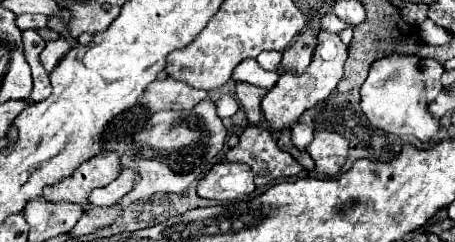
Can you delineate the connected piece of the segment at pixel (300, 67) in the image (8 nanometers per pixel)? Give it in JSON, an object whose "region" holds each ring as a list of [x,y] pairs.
{"region":[[[308,27],[302,35],[298,35],[296,43],[282,53],[282,63],[278,69],[284,73],[288,73],[288,71],[302,73],[312,61],[314,47],[316,47],[316,31],[312,27]]]}

